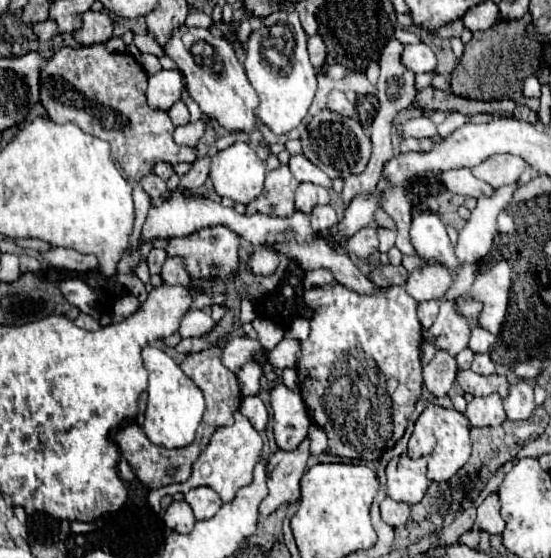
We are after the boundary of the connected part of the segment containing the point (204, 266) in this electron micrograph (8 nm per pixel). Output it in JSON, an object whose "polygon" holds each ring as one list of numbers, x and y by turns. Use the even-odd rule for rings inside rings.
{"polygon":[[215,225,211,229,201,229,195,235,179,237,169,241,167,253,181,253,185,257,185,269,193,277,221,277,227,279,235,273,239,265,239,237,225,225]]}

